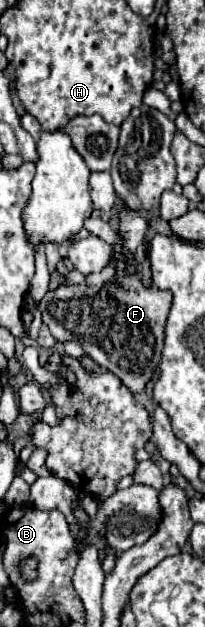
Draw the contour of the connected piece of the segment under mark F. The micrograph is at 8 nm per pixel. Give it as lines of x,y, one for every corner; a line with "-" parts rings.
110,263
100,273
88,275
82,285
62,285
56,291
48,291
40,303
40,313
42,313
42,321
48,325
48,329
56,341
64,343
64,341
76,339
82,345
82,349
100,367
118,375
130,391
142,393
146,389
146,383
152,379
154,371
158,369
158,363
162,357
164,329
166,329
170,305
172,305
172,293
170,291
160,291
154,287
146,289
138,275
122,277
118,281
114,267

